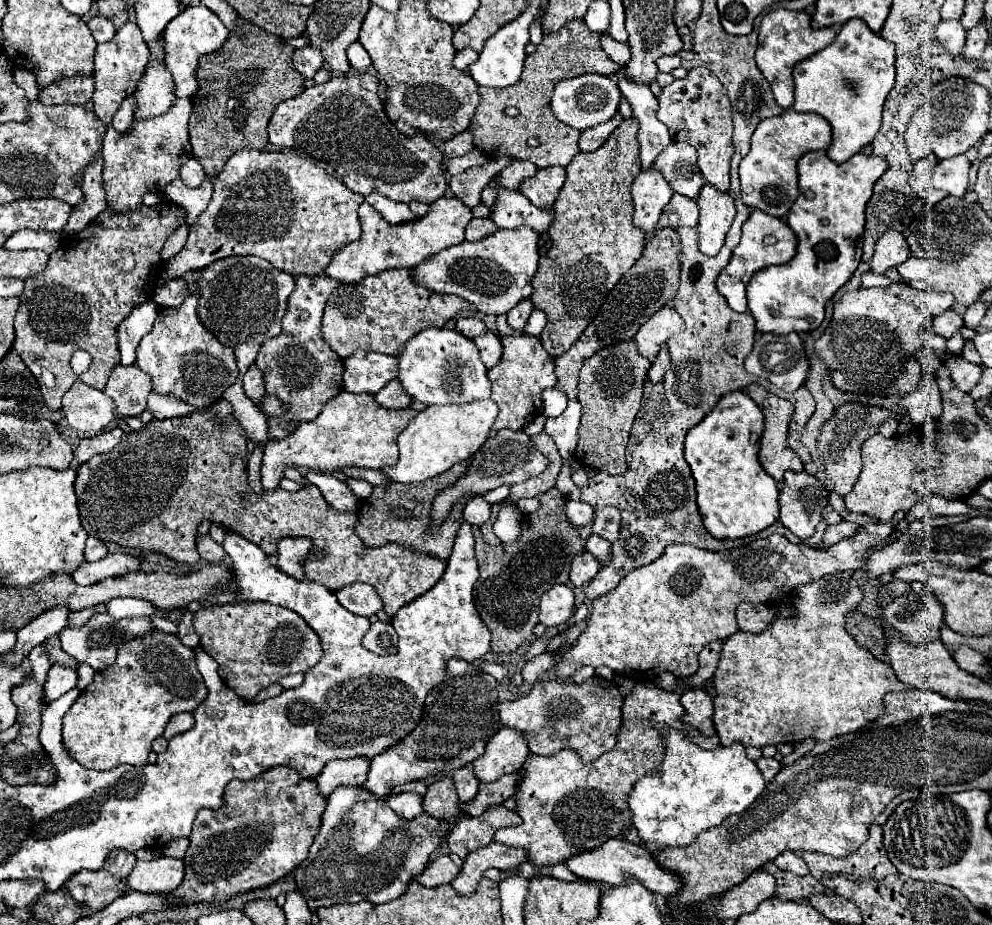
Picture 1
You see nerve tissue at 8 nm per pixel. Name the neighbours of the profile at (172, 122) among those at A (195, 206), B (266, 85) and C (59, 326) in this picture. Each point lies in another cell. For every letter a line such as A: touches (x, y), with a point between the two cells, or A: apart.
A: touches (169, 182)
B: touches (188, 128)
C: touches (124, 213)

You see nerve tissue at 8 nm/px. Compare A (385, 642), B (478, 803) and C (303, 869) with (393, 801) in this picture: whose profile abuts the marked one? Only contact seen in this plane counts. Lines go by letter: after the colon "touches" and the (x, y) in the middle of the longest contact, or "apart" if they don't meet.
A: apart
B: apart
C: touches (398, 814)

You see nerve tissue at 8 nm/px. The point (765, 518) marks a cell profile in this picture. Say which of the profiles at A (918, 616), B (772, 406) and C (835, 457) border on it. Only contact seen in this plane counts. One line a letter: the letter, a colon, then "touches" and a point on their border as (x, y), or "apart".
A: apart
B: touches (761, 463)
C: apart

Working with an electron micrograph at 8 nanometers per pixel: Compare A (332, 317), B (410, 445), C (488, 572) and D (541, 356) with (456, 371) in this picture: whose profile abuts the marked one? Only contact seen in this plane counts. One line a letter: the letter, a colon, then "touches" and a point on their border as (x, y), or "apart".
A: touches (417, 333)
B: touches (458, 403)
C: apart
D: touches (490, 383)

